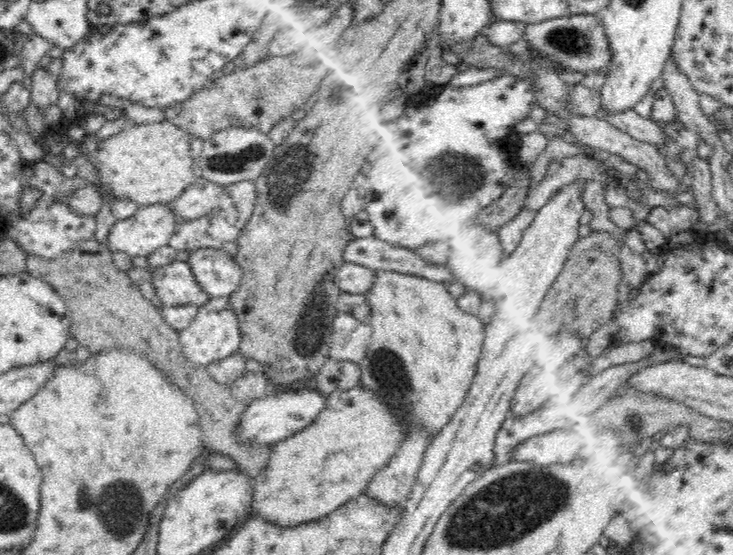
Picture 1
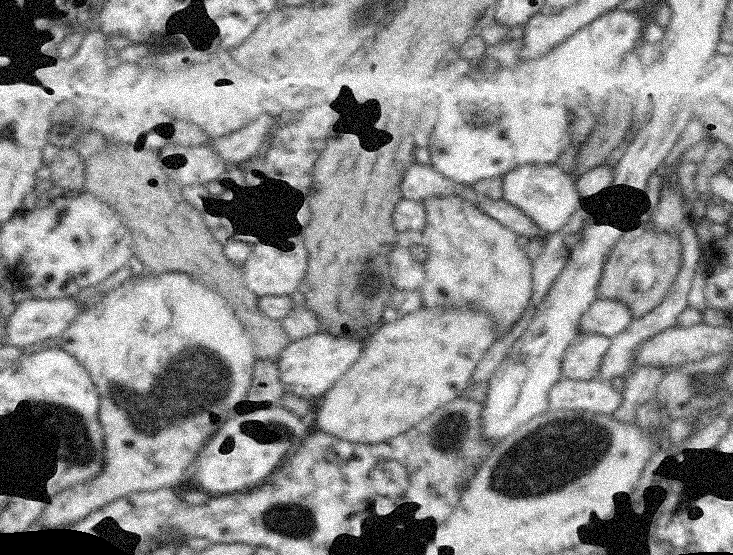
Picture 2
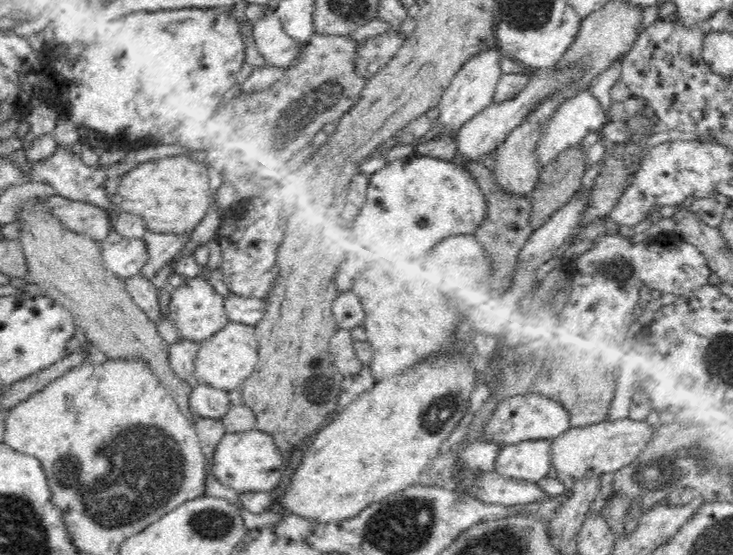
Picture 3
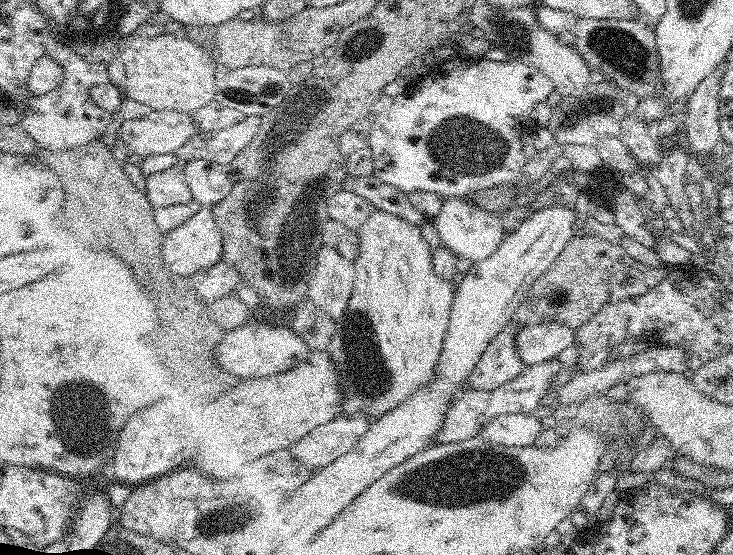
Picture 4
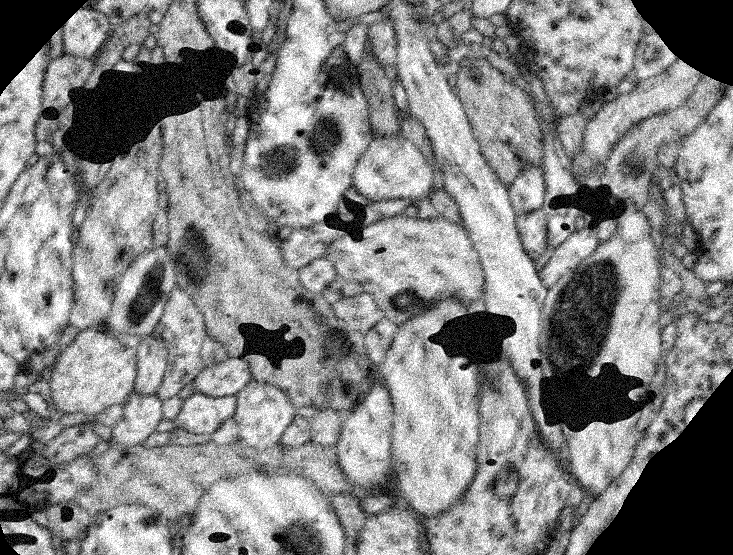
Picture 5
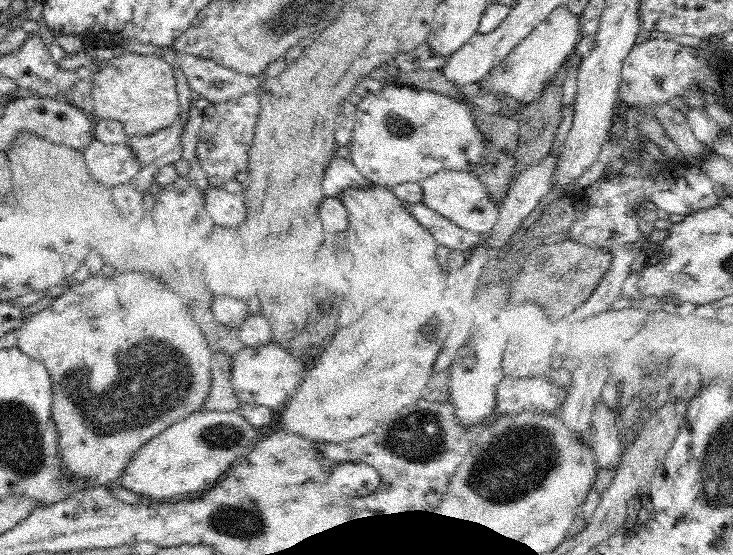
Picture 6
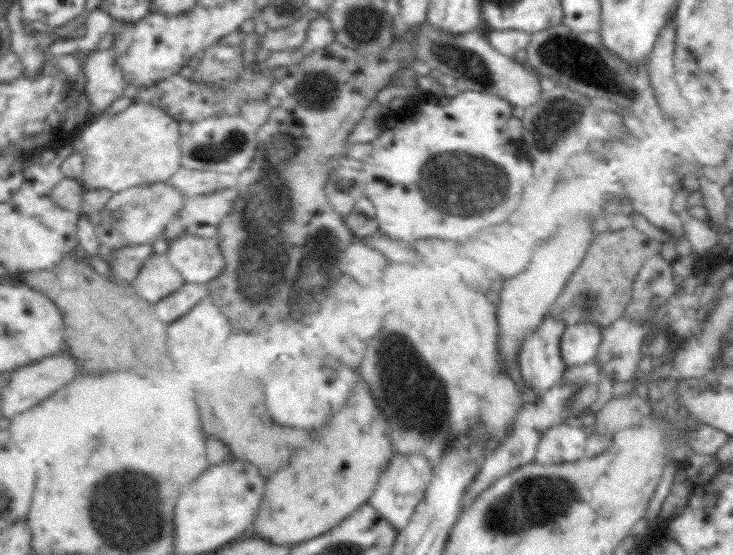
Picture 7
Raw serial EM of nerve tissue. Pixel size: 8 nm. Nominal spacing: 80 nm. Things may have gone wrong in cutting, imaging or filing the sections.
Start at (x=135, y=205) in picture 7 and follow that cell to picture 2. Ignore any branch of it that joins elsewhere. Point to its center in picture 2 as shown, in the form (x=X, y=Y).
(x=192, y=164)

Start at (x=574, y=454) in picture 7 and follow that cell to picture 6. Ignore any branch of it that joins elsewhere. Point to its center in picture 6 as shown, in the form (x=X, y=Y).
(x=513, y=395)

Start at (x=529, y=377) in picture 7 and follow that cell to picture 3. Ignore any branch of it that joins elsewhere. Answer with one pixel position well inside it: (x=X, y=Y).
(x=529, y=460)

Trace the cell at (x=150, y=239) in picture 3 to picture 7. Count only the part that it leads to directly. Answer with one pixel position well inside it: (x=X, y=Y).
(x=195, y=183)

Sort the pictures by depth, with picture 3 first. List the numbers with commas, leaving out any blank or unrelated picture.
3, 6, 2, 5, 1, 4, 7

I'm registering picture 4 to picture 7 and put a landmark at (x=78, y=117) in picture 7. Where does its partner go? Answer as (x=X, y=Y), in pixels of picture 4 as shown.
(x=123, y=26)

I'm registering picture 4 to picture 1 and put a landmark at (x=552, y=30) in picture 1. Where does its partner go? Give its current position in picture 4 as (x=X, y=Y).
(x=597, y=29)

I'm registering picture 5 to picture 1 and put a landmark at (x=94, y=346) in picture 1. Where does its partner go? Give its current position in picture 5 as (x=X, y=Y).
(x=193, y=508)

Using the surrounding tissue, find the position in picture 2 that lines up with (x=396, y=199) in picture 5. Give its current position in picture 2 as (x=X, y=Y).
(x=524, y=220)

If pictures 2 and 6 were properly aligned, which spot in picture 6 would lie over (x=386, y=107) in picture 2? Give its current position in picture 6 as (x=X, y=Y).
(x=307, y=110)

